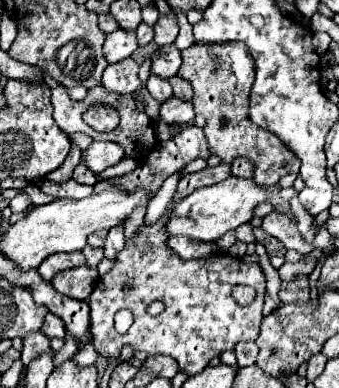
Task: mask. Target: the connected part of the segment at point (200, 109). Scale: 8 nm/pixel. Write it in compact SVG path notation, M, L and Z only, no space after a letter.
M195 43L183 51L183 65L177 73L193 85L193 107L195 113L207 119L205 135L213 155L219 155L225 163L231 163L237 155L253 161L255 175L253 181L261 187L275 187L279 179L287 173L299 173L299 157L283 141L261 129L249 119L249 91L255 81L255 59L251 57L245 43L221 43L221 45L201 45Z

